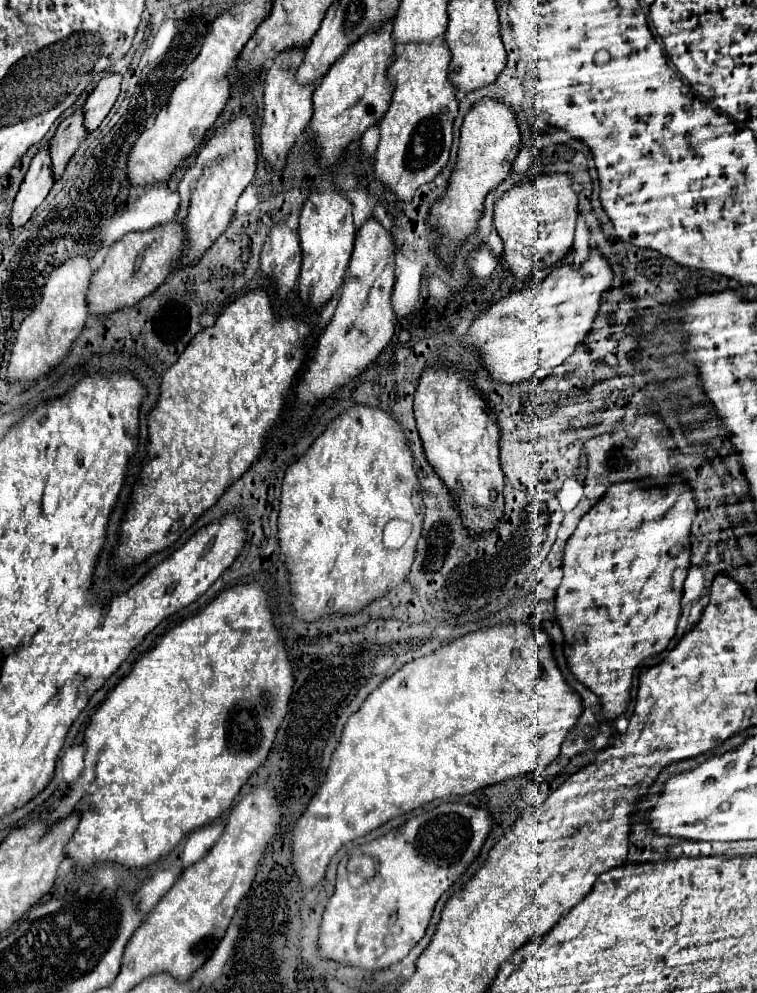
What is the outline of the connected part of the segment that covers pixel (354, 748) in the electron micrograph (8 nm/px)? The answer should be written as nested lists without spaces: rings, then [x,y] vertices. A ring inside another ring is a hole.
[[[508,624],[508,626],[492,626],[492,628],[482,628],[474,634],[466,634],[458,640],[454,640],[452,644],[442,646],[440,650],[436,650],[430,656],[424,658],[416,658],[410,664],[402,666],[398,672],[394,672],[390,678],[386,678],[360,706],[358,712],[354,712],[344,730],[342,730],[342,738],[332,754],[328,772],[324,782],[318,786],[318,790],[314,792],[308,808],[304,810],[304,814],[298,818],[298,822],[292,828],[292,866],[294,872],[302,884],[302,890],[312,890],[316,888],[316,884],[324,878],[326,874],[326,866],[330,862],[330,858],[350,840],[364,836],[372,830],[376,830],[378,826],[386,824],[392,818],[398,818],[414,808],[420,808],[436,798],[448,798],[448,796],[464,796],[464,794],[472,794],[474,790],[492,786],[496,782],[508,780],[508,778],[516,778],[528,772],[542,772],[558,754],[560,754],[560,744],[566,738],[566,734],[572,730],[572,726],[576,724],[576,720],[582,714],[582,704],[576,692],[570,690],[570,686],[566,684],[566,680],[562,678],[554,656],[552,656],[552,646],[548,644],[548,640],[542,634],[536,634],[530,626],[526,624]]]

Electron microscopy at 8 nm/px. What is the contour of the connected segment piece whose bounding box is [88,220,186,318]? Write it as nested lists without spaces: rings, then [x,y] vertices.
[[[176,220],[158,228],[150,228],[146,232],[128,232],[122,240],[118,240],[106,254],[104,264],[92,274],[88,288],[88,310],[92,316],[106,318],[112,312],[132,306],[152,294],[164,278],[174,270],[176,260],[180,258],[186,246],[186,230]]]

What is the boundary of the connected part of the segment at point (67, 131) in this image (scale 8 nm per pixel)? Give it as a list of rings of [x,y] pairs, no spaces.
[[[82,110],[74,112],[68,116],[56,130],[54,138],[48,144],[50,158],[52,158],[52,174],[54,180],[60,180],[64,174],[64,168],[72,154],[78,150],[80,142],[86,138],[86,128],[84,128],[84,114]]]

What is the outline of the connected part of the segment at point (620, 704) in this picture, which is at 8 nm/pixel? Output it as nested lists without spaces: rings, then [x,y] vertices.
[[[678,476],[672,478],[672,482],[664,488],[642,488],[636,482],[622,482],[622,484],[612,484],[608,488],[608,494],[588,512],[584,514],[584,518],[580,520],[580,524],[576,526],[574,534],[570,536],[566,550],[564,550],[564,562],[562,562],[562,570],[564,570],[564,578],[562,584],[558,586],[556,592],[556,620],[562,628],[564,634],[564,656],[566,662],[572,670],[572,674],[594,694],[598,694],[600,698],[600,714],[598,720],[600,722],[612,722],[618,716],[622,716],[628,708],[628,696],[630,696],[630,686],[632,686],[632,674],[634,670],[646,660],[652,658],[660,652],[664,652],[670,644],[670,640],[676,634],[676,626],[678,626],[678,614],[680,614],[680,600],[682,600],[682,586],[690,568],[690,526],[692,520],[696,516],[696,502],[692,498],[692,490],[686,486],[686,482]]]

